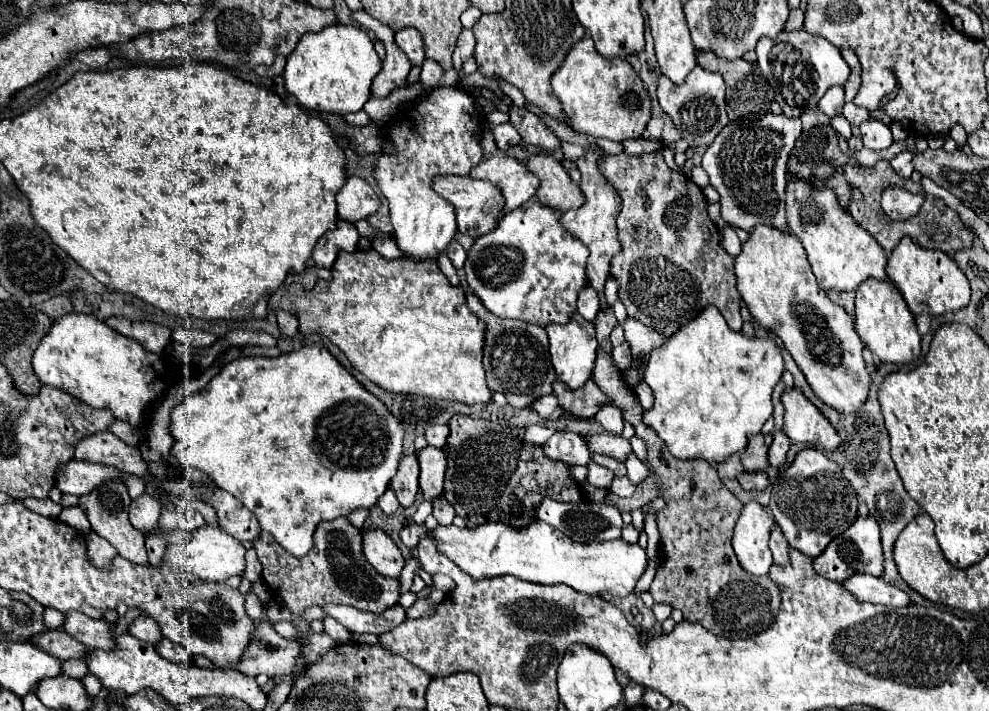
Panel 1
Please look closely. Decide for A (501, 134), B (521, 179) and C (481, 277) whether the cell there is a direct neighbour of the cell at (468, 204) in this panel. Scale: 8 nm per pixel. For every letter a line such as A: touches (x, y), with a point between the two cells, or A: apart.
A: apart
B: touches (494, 186)
C: touches (488, 231)

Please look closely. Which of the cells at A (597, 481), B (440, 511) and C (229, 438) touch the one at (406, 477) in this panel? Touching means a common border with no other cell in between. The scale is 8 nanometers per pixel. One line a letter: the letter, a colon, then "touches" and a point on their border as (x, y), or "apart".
A: apart
B: apart
C: touches (396, 471)

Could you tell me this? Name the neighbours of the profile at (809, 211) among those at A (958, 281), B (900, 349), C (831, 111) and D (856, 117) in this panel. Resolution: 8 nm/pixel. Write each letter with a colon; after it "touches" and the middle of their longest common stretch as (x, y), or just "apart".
A: touches (886, 268)
B: touches (870, 279)
C: apart
D: apart

